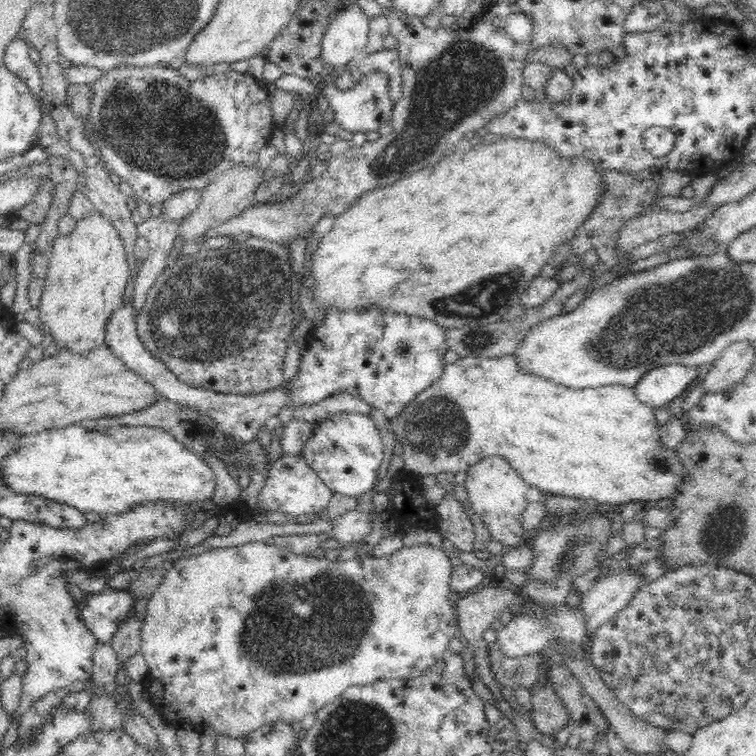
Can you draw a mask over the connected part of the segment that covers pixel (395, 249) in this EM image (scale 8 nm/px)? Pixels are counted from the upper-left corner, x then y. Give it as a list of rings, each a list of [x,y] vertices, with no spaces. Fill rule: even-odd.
[[[508,137],[498,140],[498,142],[486,143],[482,141],[476,146],[465,146],[447,154],[436,164],[406,175],[391,185],[365,192],[355,200],[354,204],[347,206],[340,216],[336,215],[332,229],[328,234],[320,235],[316,252],[310,254],[307,259],[308,266],[310,266],[310,270],[307,268],[307,273],[310,273],[315,280],[314,289],[311,290],[312,296],[320,306],[320,310],[325,309],[327,311],[329,308],[337,308],[338,310],[377,308],[390,312],[403,312],[416,318],[435,320],[446,329],[462,328],[466,325],[489,325],[496,321],[502,321],[502,316],[510,308],[519,304],[523,290],[526,290],[526,287],[536,275],[540,275],[542,267],[549,262],[549,258],[560,246],[560,243],[572,240],[578,230],[577,228],[589,217],[591,210],[594,210],[594,207],[599,203],[599,198],[603,193],[601,172],[602,170],[594,166],[591,160],[582,156],[582,158],[570,162],[551,150],[545,142],[539,140],[532,142],[526,138]],[[482,288],[484,288],[484,292],[472,298],[472,294],[480,292]],[[456,296],[468,296],[468,300],[462,298],[460,302],[455,302],[454,298]]]

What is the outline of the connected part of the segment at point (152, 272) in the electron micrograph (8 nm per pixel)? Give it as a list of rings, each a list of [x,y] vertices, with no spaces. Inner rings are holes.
[[[152,216],[141,224],[137,224],[136,228],[138,228],[138,235],[146,238],[149,245],[147,257],[143,260],[135,278],[134,294],[131,298],[131,305],[137,316],[137,313],[144,306],[150,288],[154,286],[154,282],[166,268],[166,260],[174,241],[177,239],[180,228],[179,221],[172,222]]]

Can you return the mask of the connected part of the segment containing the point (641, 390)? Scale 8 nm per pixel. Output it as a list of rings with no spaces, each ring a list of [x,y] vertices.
[[[664,365],[649,370],[633,386],[635,397],[651,407],[668,405],[698,376],[696,367]]]

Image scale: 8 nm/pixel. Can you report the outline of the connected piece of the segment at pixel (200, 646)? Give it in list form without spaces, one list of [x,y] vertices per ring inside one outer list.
[[[272,540],[248,542],[242,546],[212,549],[191,557],[179,558],[168,565],[162,584],[147,602],[141,628],[141,654],[146,659],[149,673],[144,679],[144,688],[149,702],[158,714],[174,728],[182,722],[195,726],[196,732],[211,728],[217,734],[230,738],[244,739],[262,725],[278,721],[291,724],[304,717],[315,715],[323,706],[334,702],[349,686],[366,686],[378,679],[414,678],[448,651],[448,644],[454,638],[457,627],[457,613],[450,604],[450,584],[453,565],[446,552],[431,544],[404,547],[385,557],[360,557],[345,562],[331,562],[324,556],[294,554]]]

